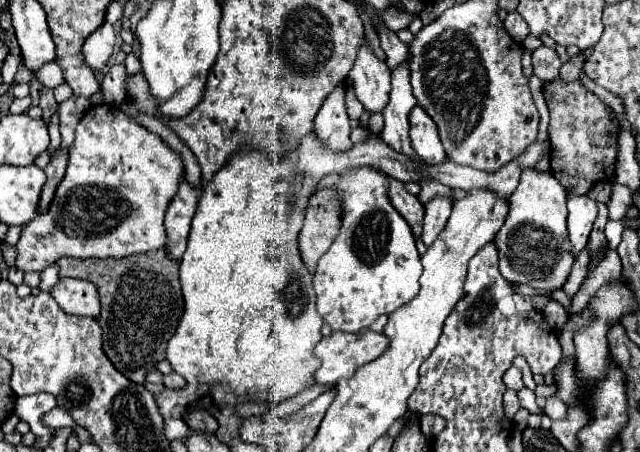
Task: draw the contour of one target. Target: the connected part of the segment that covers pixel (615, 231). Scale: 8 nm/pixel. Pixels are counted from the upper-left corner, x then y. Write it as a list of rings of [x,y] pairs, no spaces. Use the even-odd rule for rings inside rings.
[[[609,221],[605,227],[605,237],[609,243],[609,249],[617,249],[619,241],[621,241],[621,231],[623,231],[623,223],[621,221]]]

